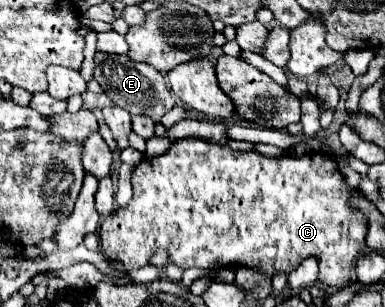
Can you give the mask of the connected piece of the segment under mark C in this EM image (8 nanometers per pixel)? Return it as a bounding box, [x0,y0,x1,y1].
[99,138,367,288]

